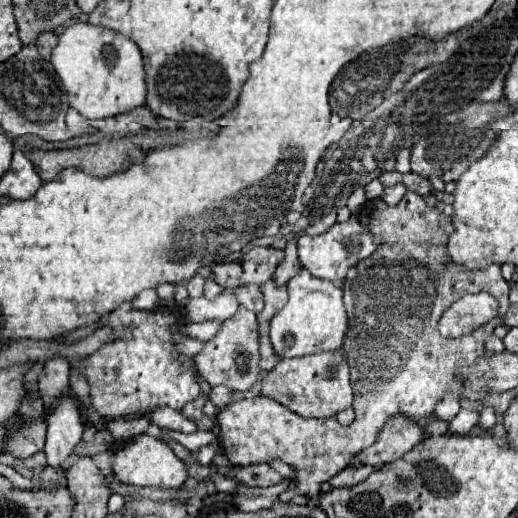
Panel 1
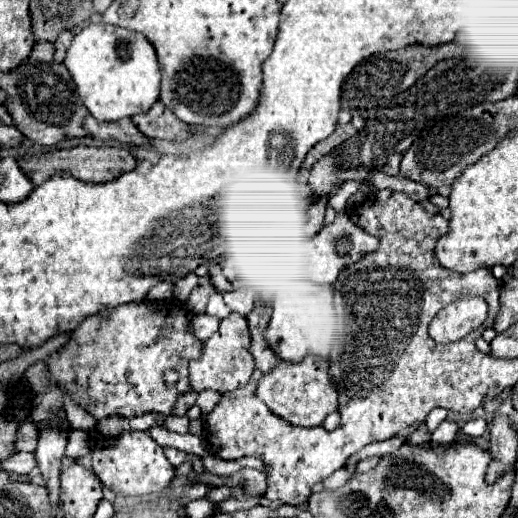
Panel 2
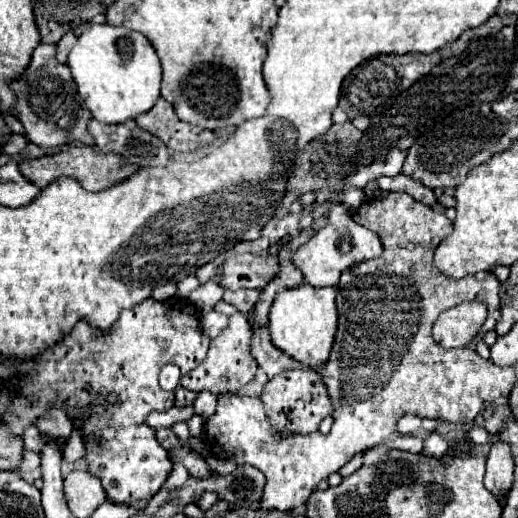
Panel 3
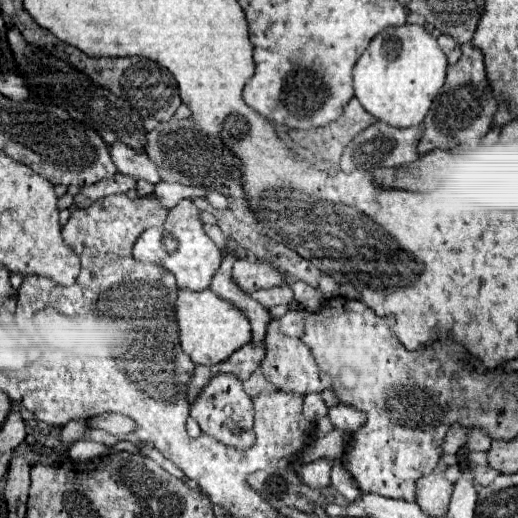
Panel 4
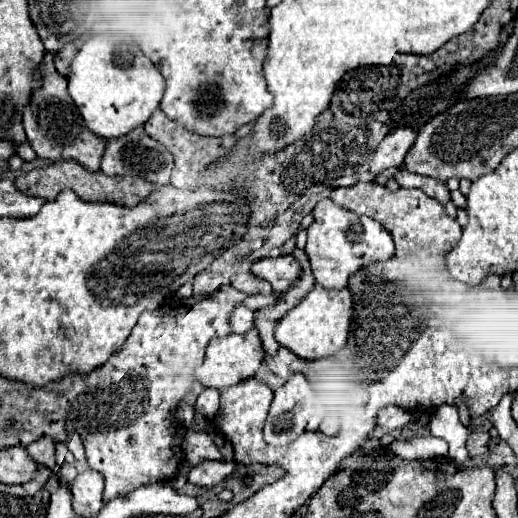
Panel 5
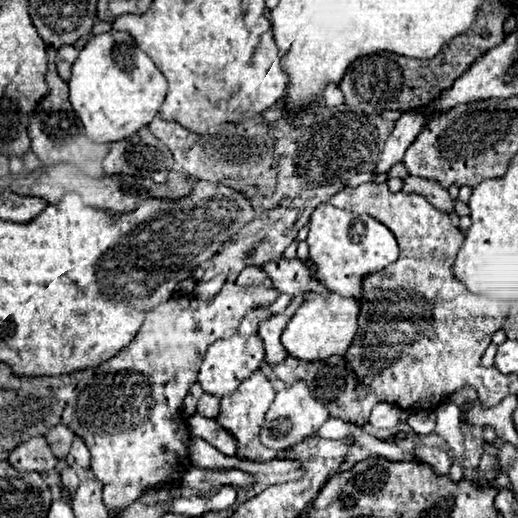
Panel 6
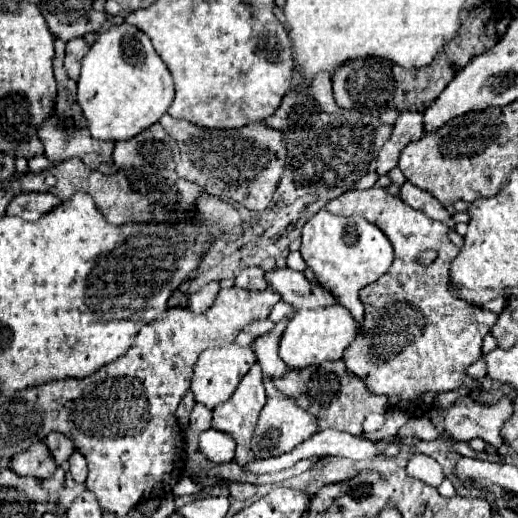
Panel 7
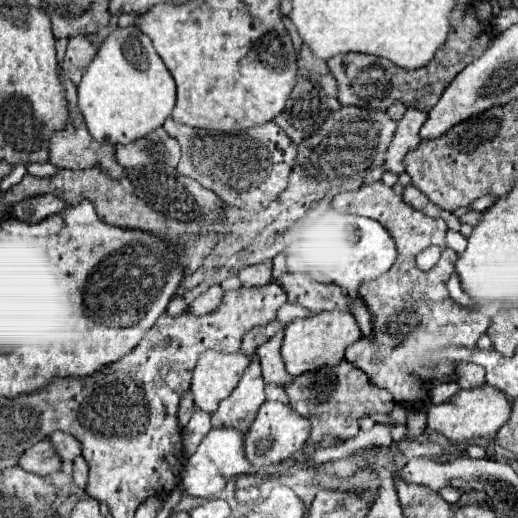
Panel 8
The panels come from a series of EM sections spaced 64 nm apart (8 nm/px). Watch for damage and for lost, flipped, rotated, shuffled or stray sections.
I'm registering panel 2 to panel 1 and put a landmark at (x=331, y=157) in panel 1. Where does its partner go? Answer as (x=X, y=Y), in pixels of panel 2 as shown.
(x=320, y=158)

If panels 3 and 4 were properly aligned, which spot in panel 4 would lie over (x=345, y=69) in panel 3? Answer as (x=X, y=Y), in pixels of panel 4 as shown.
(x=172, y=69)

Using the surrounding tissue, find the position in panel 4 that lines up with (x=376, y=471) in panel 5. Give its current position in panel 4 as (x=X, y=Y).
(x=146, y=478)

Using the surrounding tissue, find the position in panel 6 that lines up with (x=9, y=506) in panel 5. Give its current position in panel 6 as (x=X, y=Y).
(x=20, y=493)

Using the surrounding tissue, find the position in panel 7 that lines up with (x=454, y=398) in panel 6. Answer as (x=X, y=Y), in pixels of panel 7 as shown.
(x=448, y=404)

